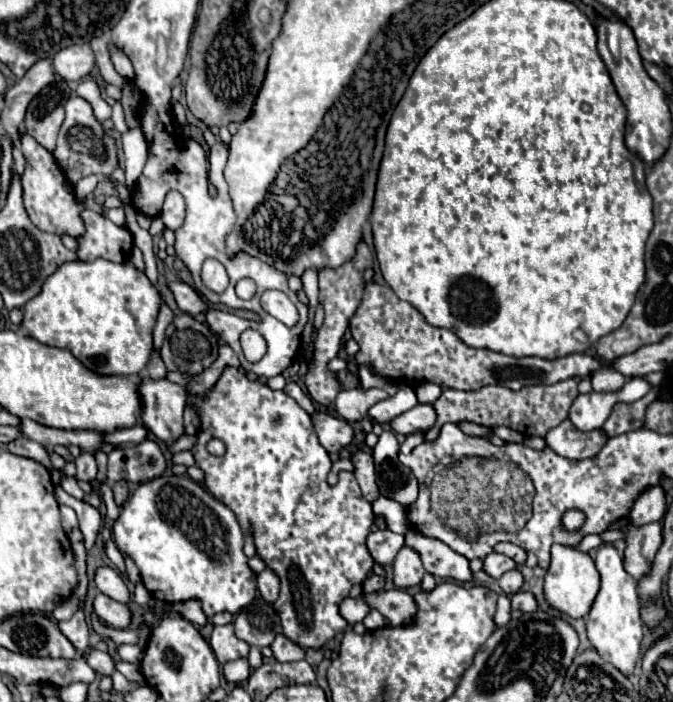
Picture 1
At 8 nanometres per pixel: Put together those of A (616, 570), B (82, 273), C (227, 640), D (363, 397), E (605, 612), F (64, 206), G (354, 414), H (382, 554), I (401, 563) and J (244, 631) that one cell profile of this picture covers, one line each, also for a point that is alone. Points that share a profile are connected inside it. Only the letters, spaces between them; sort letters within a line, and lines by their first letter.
A E
B
C
D G
F
H
I
J

